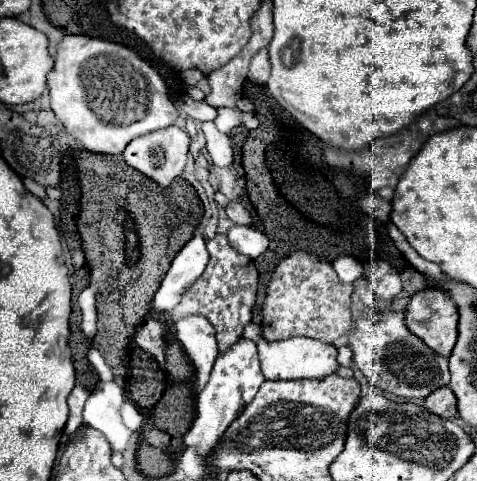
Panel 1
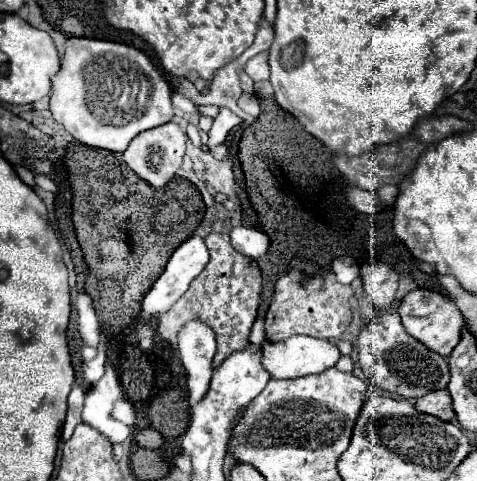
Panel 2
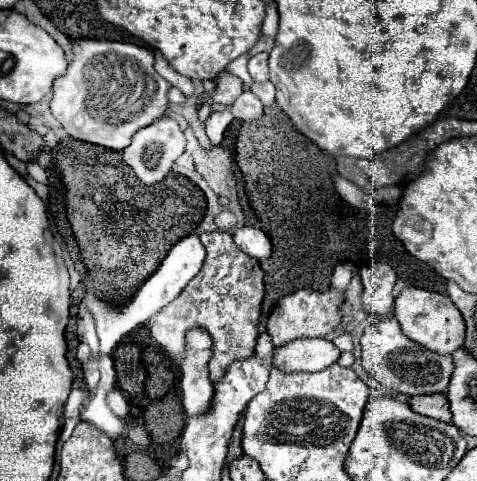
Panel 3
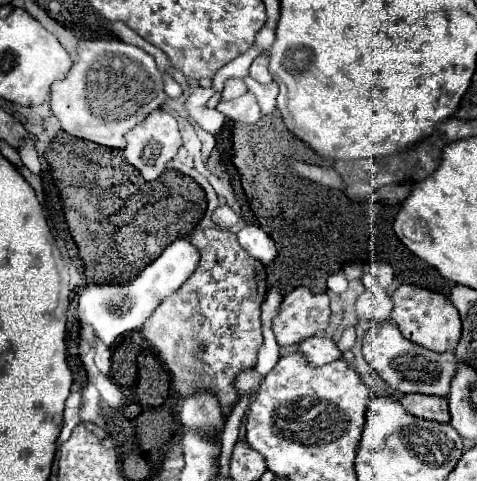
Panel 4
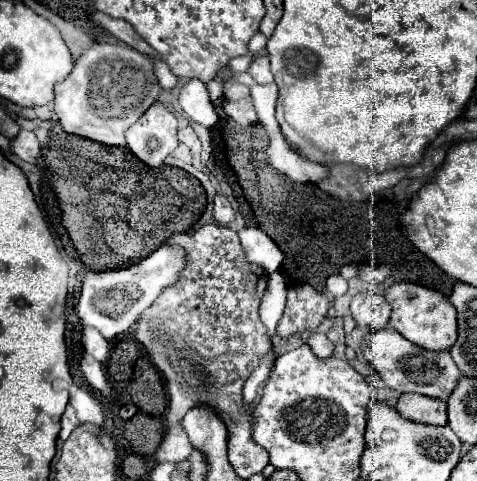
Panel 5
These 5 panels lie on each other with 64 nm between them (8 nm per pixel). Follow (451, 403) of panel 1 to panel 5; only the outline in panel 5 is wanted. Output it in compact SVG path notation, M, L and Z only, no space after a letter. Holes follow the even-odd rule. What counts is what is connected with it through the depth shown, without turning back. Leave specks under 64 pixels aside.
M402 394L396 404L398 412L408 420L418 420L424 424L444 426L448 422L446 402L420 394Z

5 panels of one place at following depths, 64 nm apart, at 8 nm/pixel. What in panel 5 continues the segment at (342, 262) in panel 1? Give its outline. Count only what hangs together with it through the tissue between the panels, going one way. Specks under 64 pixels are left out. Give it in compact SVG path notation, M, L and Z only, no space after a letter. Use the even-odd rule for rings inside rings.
M336 274L336 276L330 276L330 278L326 280L326 288L328 288L328 292L330 292L332 296L342 296L342 294L346 294L346 290L348 290L348 282L346 282L340 274Z

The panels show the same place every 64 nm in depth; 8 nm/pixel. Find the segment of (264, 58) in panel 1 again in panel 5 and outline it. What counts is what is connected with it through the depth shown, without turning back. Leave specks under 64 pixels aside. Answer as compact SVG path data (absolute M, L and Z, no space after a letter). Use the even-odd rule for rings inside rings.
M258 56L258 58L254 58L254 62L250 64L248 74L250 74L258 84L270 84L270 82L274 82L272 72L270 72L268 56Z

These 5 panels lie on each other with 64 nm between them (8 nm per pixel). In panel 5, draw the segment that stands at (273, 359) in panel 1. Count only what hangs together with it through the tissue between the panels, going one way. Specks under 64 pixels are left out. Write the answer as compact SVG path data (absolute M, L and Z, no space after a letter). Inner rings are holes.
M310 334L310 338L306 340L306 344L310 346L310 350L314 352L314 356L318 356L320 360L326 360L334 354L334 344L326 338L326 334Z

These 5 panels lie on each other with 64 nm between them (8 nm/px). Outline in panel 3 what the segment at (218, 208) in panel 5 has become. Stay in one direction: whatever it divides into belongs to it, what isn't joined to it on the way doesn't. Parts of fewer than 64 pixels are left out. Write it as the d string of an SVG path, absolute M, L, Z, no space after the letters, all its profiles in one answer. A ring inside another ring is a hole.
M222 210L218 216L216 216L216 224L220 230L232 230L236 226L236 216L230 212L230 210Z

